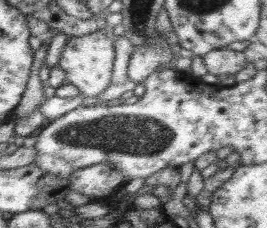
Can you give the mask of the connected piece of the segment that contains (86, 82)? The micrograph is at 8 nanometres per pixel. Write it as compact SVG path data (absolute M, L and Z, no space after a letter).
M105 30L90 32L84 36L71 36L66 42L62 56L58 60L58 65L66 73L66 80L76 86L82 96L93 97L102 94L110 82L112 82L113 64L115 60L115 50L113 37L105 34Z

